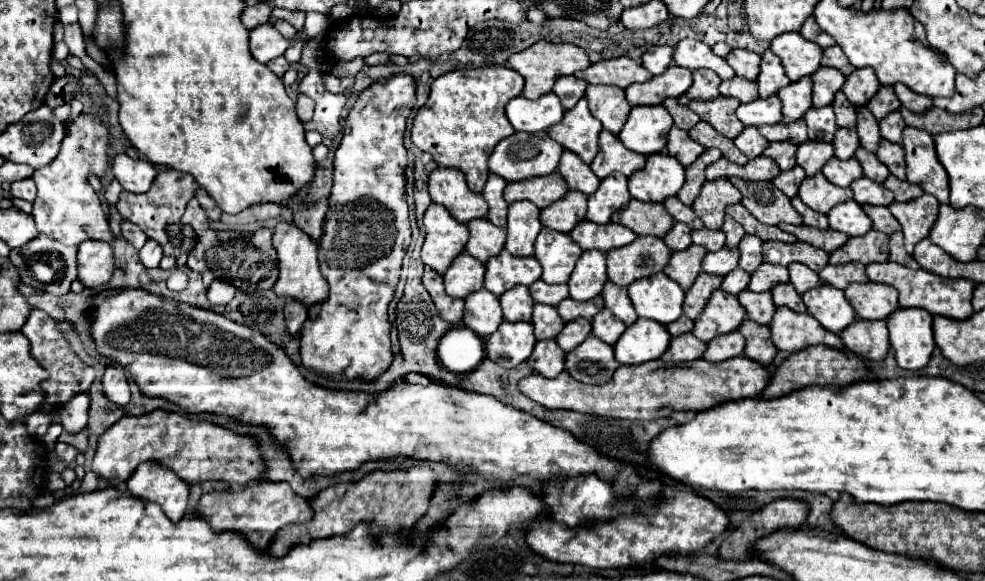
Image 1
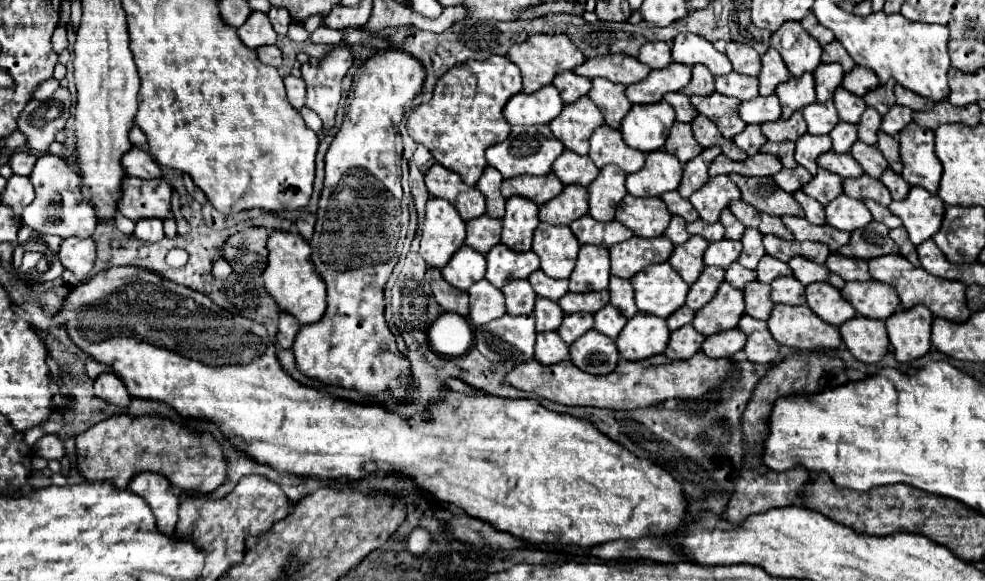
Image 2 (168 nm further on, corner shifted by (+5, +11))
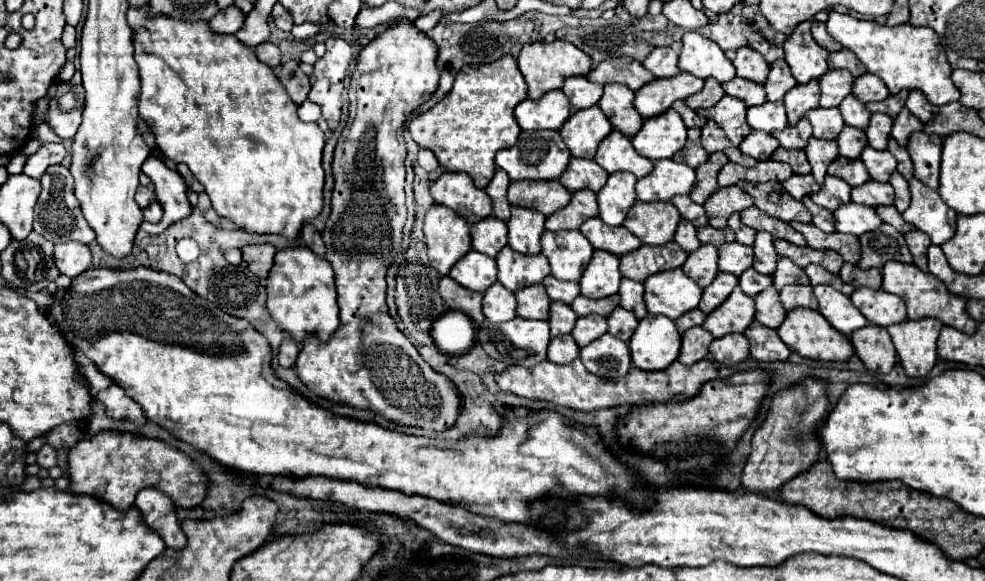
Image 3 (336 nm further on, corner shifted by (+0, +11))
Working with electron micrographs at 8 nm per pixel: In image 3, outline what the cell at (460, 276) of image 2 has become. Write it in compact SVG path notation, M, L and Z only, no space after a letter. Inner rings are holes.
M472 249L450 269L450 277L470 291L484 293L496 281L496 261Z

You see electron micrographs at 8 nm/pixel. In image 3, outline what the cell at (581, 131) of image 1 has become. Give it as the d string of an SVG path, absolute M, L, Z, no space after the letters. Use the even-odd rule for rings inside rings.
M598 105L576 111L570 119L562 125L560 135L570 149L572 157L594 159L596 147L600 141L612 131L612 123L606 119Z

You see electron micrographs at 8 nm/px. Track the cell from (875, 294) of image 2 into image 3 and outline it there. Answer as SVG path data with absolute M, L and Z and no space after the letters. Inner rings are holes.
M856 287L850 299L872 325L888 327L906 319L904 301L898 295L892 295L884 289Z

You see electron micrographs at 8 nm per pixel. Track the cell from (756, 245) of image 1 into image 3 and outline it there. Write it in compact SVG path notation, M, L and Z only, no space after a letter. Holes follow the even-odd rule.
M758 231L756 233L756 241L754 241L754 263L752 263L752 267L758 273L764 273L764 275L772 275L774 273L778 255L774 251L772 241L774 241L774 237L770 233L766 233L766 231Z

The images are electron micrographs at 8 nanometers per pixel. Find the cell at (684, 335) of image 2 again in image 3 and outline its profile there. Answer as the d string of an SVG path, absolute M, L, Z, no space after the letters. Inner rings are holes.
M692 327L682 335L682 347L678 361L684 365L692 365L708 355L708 345L712 343L712 333L702 327Z

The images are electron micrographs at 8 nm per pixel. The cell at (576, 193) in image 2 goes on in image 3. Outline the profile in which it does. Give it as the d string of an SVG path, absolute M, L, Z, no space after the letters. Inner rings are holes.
M582 189L578 193L572 193L570 203L562 211L556 211L554 215L546 217L546 229L548 231L578 229L586 219L596 215L598 215L596 193L590 189Z

